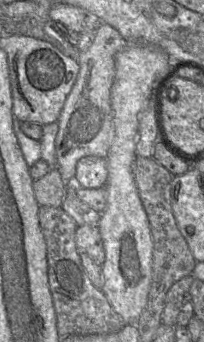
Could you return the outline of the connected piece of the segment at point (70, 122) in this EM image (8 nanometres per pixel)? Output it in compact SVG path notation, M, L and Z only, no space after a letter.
M102 23L87 51L80 53L77 48L65 48L67 56L77 60L80 70L57 121L59 128L55 139L56 165L52 169L57 169L67 184L75 182L76 164L79 159L85 156L107 157L113 139L113 110L110 97L116 72L115 58L127 44L116 29Z

